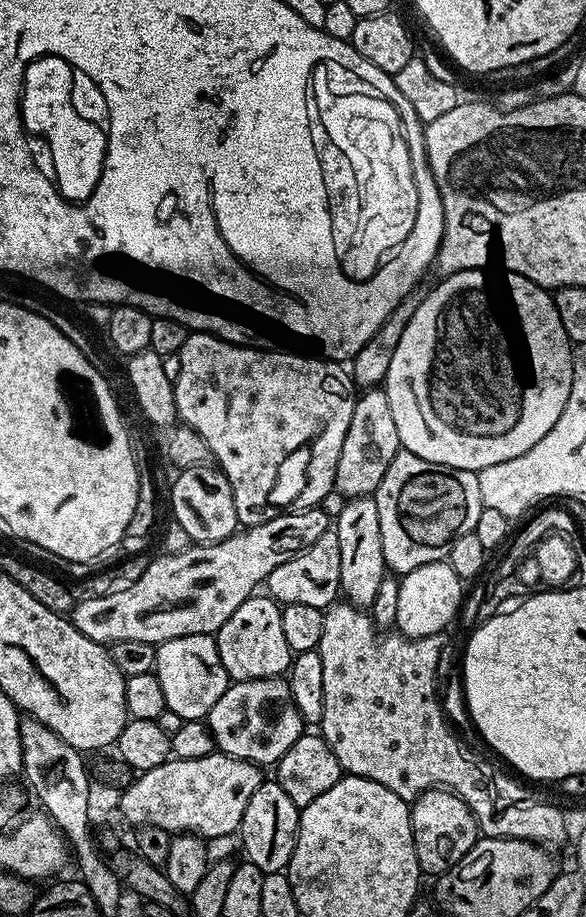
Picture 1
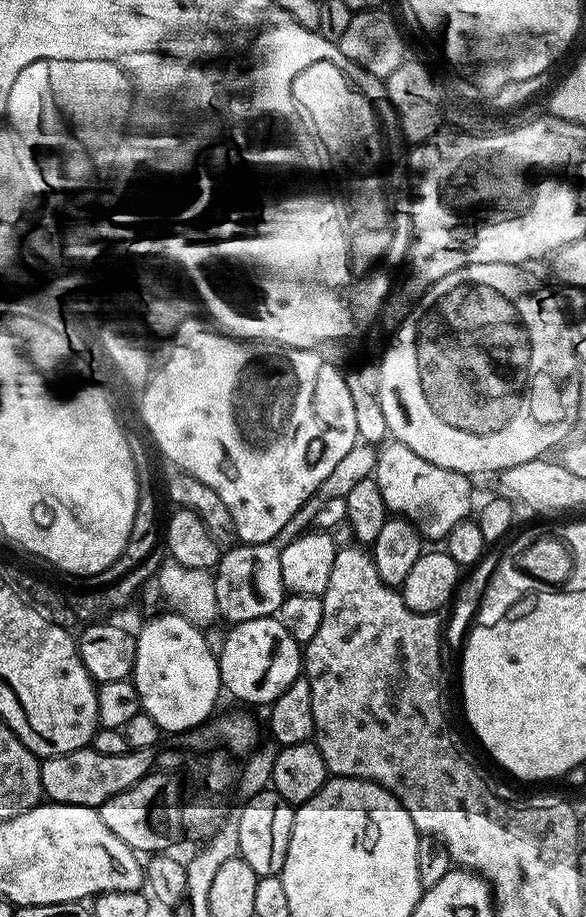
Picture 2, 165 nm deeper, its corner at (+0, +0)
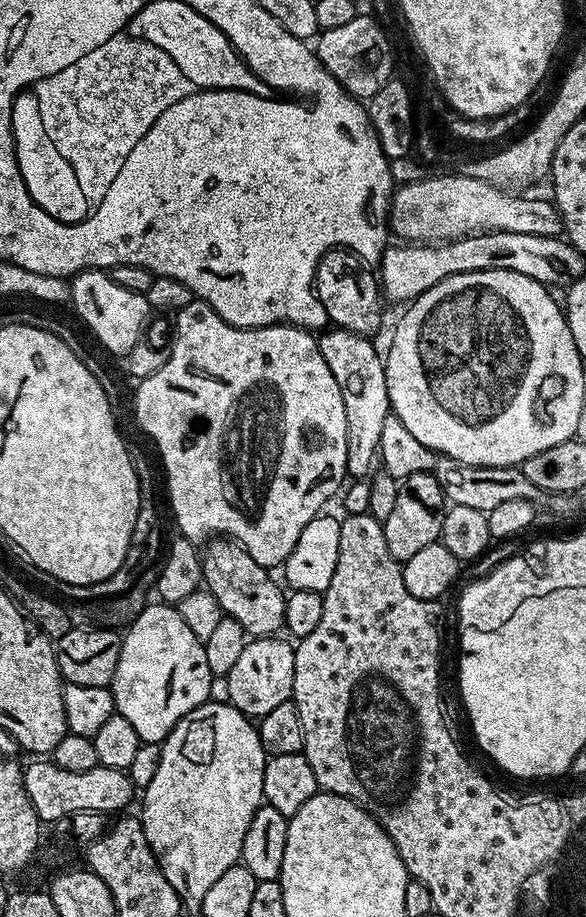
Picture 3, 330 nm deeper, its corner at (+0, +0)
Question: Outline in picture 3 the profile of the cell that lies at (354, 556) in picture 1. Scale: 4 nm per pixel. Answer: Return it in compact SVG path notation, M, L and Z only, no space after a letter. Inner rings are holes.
M329 327L319 333L322 358L342 390L342 406L346 406L346 466L348 476L364 478L373 471L380 454L382 425L390 414L390 398L386 390L384 356L376 353L373 341L341 327Z

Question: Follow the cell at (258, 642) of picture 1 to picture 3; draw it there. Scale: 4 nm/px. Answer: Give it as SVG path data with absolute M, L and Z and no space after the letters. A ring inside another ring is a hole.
M279 635L261 636L247 641L242 654L235 662L234 668L227 674L229 698L227 703L233 704L244 716L259 718L270 714L277 706L289 703L294 686L294 654L295 647Z

